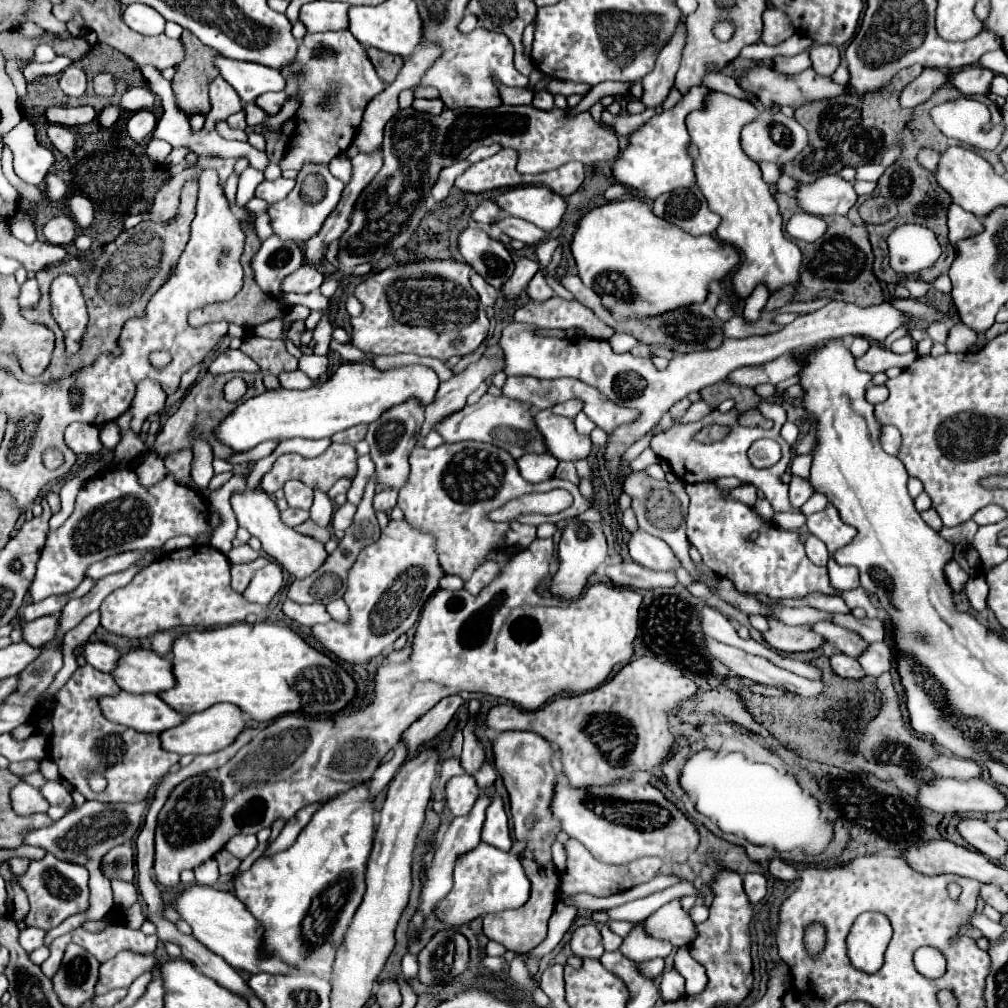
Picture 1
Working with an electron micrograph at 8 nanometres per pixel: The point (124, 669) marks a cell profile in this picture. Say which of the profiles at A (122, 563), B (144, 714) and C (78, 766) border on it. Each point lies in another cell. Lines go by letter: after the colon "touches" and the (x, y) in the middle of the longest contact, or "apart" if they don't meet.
A: apart
B: touches (138, 693)
C: touches (116, 682)

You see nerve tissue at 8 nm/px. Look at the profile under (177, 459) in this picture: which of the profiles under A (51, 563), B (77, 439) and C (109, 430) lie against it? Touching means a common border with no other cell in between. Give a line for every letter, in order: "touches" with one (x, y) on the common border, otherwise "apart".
A: touches (182, 484)
B: apart
C: apart

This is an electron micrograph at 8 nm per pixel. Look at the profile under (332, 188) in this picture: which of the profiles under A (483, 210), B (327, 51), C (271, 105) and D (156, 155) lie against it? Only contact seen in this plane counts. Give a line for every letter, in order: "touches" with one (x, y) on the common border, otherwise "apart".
A: apart
B: touches (312, 162)
C: apart
D: apart

